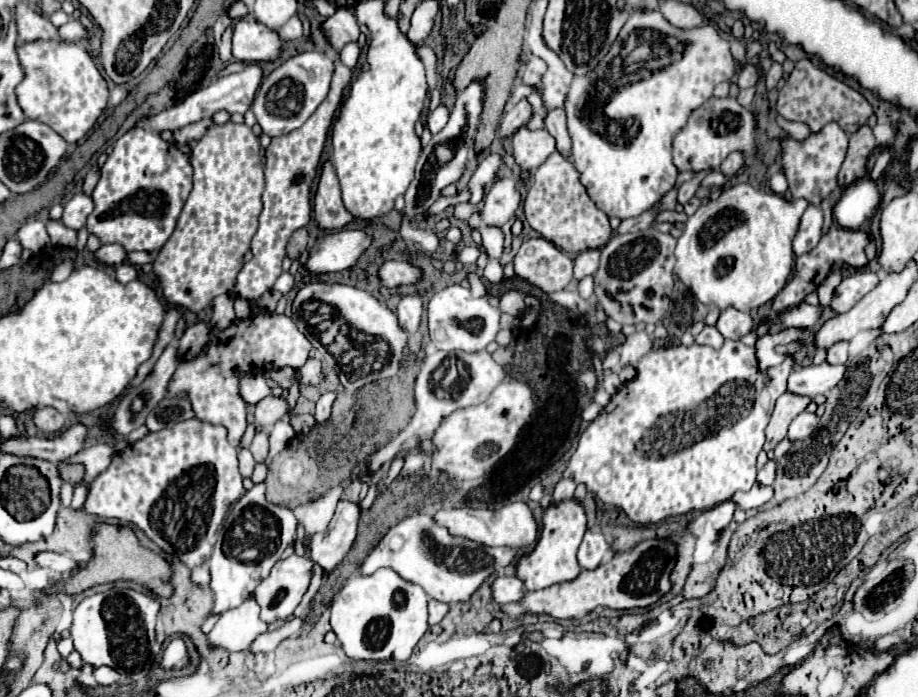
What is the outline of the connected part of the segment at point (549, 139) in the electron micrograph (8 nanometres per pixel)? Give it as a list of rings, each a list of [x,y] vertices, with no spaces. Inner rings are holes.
[[[521,126],[513,134],[513,156],[525,170],[539,168],[551,152],[555,152],[555,138],[547,130],[529,130]]]

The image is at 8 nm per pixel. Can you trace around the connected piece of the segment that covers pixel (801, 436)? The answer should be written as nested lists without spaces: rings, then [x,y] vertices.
[[[801,412],[789,426],[789,434],[787,438],[791,442],[795,440],[805,440],[807,436],[813,434],[813,430],[817,428],[817,416],[815,414],[809,414],[809,412]]]

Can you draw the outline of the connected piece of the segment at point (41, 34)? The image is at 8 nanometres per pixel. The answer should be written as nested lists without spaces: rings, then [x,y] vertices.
[[[19,2],[15,12],[17,28],[19,28],[19,40],[33,42],[33,40],[55,40],[55,26],[49,22],[49,18],[43,18],[39,10],[31,4]]]

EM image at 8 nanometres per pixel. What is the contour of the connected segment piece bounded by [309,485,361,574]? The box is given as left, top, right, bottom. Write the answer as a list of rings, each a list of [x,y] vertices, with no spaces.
[[[349,485],[345,486],[335,508],[333,520],[329,522],[327,532],[319,532],[311,536],[311,560],[315,560],[327,574],[343,560],[349,552],[355,536],[361,508],[359,504],[349,500]]]

